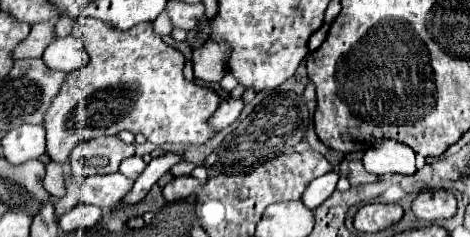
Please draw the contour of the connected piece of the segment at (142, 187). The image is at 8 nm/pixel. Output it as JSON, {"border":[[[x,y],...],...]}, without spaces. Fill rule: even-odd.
{"border":[[[166,152],[158,158],[152,158],[152,162],[144,168],[144,172],[138,176],[138,180],[134,182],[134,188],[130,190],[130,194],[122,200],[122,204],[136,204],[140,200],[144,200],[144,196],[150,192],[150,188],[178,162],[182,162],[184,156],[176,154],[176,152]]]}

